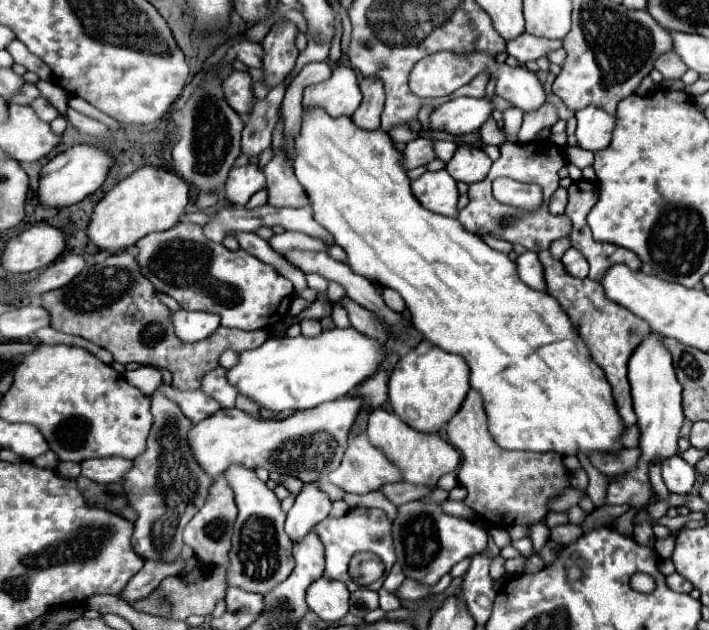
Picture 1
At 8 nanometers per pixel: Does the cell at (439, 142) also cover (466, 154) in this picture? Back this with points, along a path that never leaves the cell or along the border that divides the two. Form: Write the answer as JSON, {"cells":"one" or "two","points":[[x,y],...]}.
{"cells":"two","points":[[445,164],[448,163],[448,161],[454,156],[454,153],[456,152],[458,146]]}

